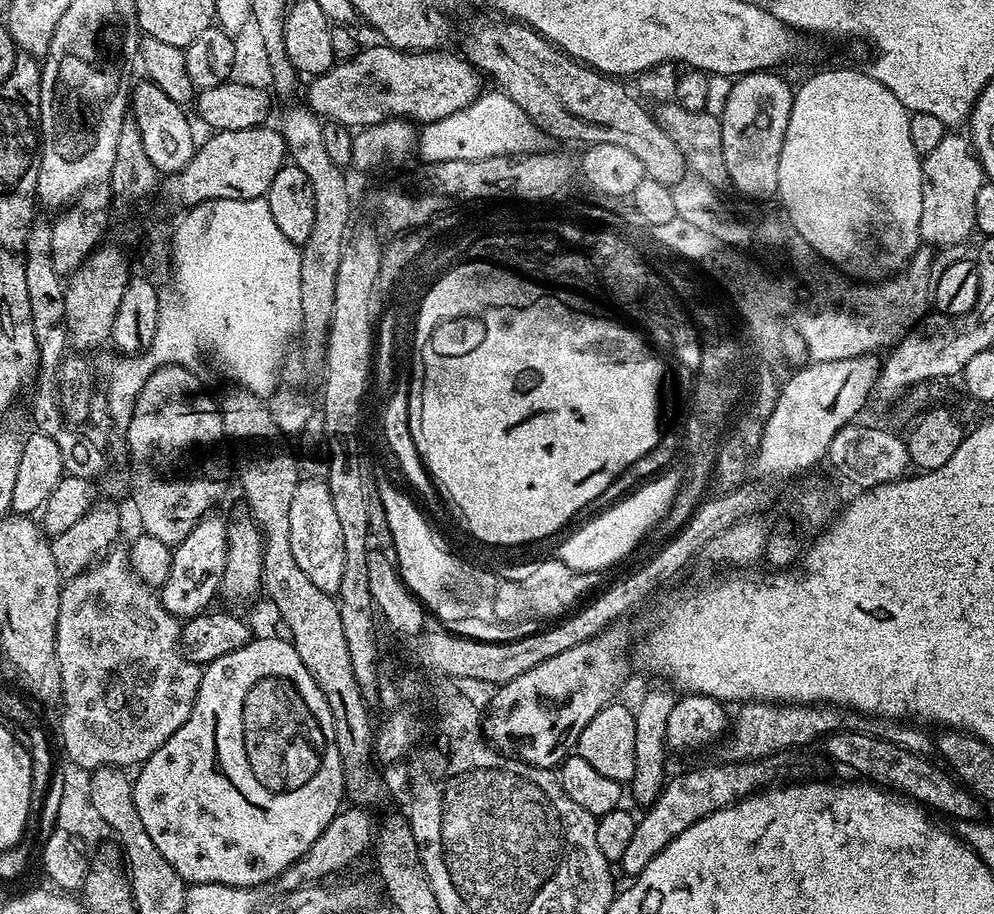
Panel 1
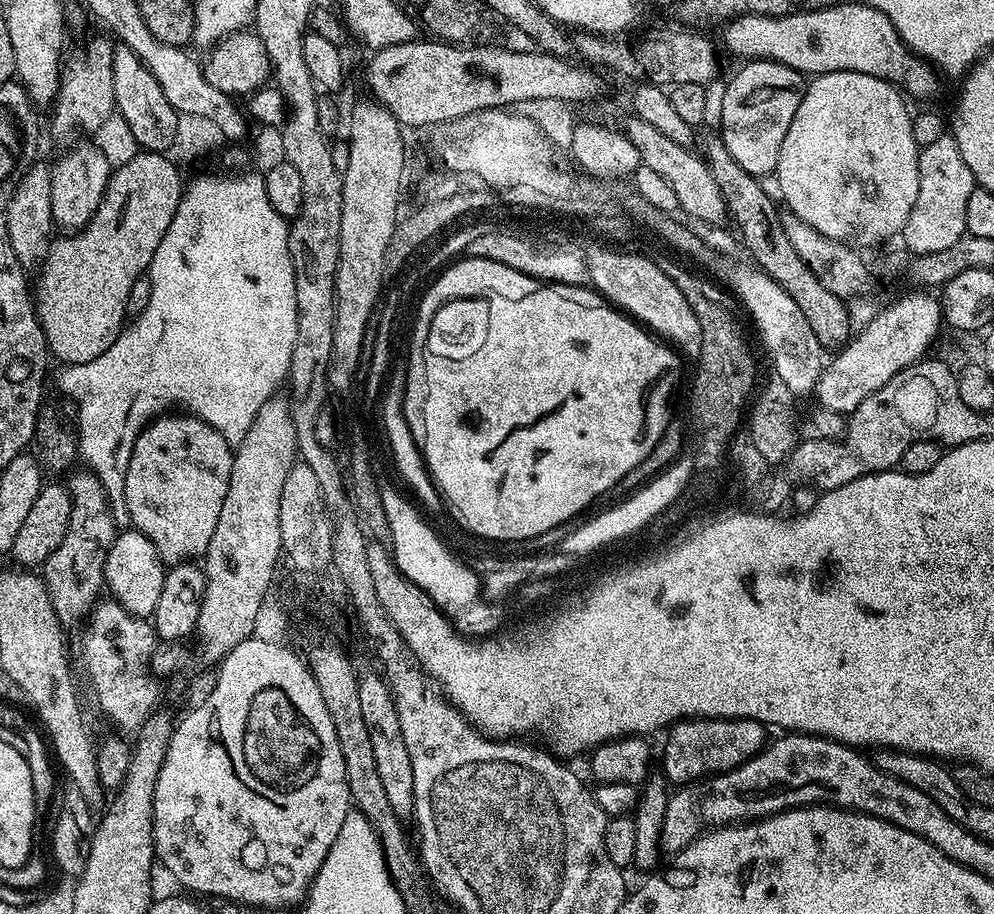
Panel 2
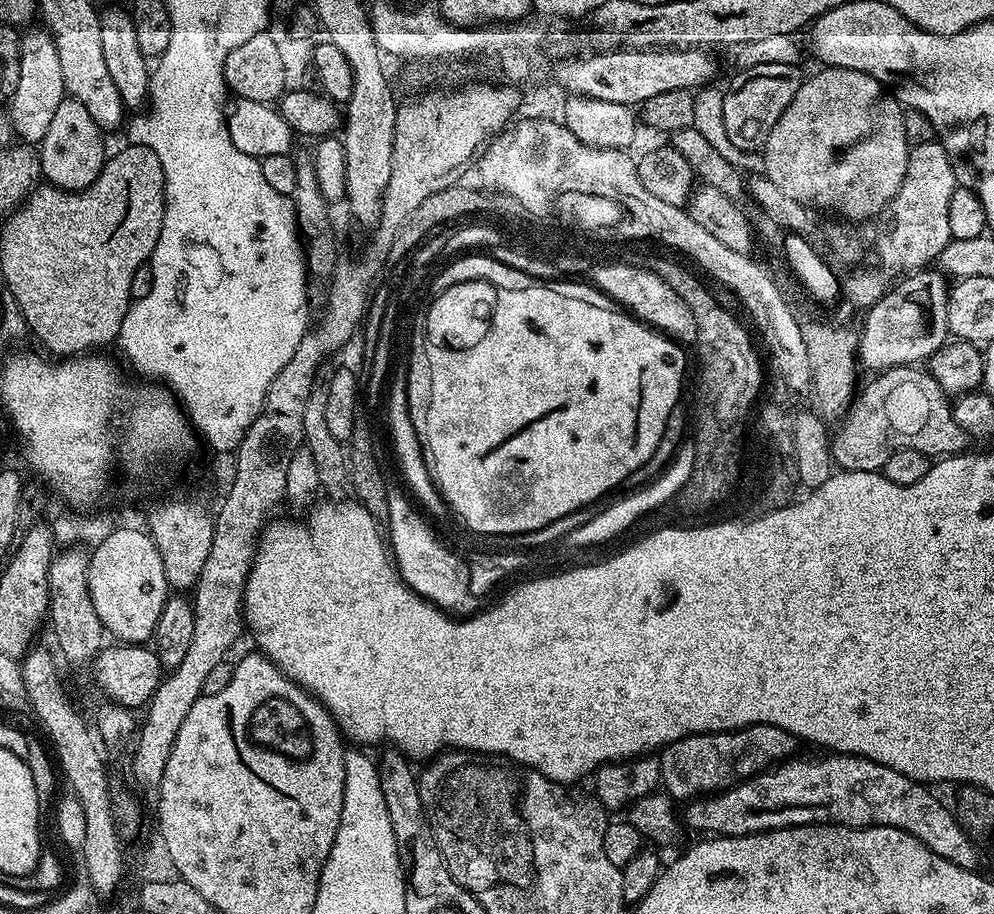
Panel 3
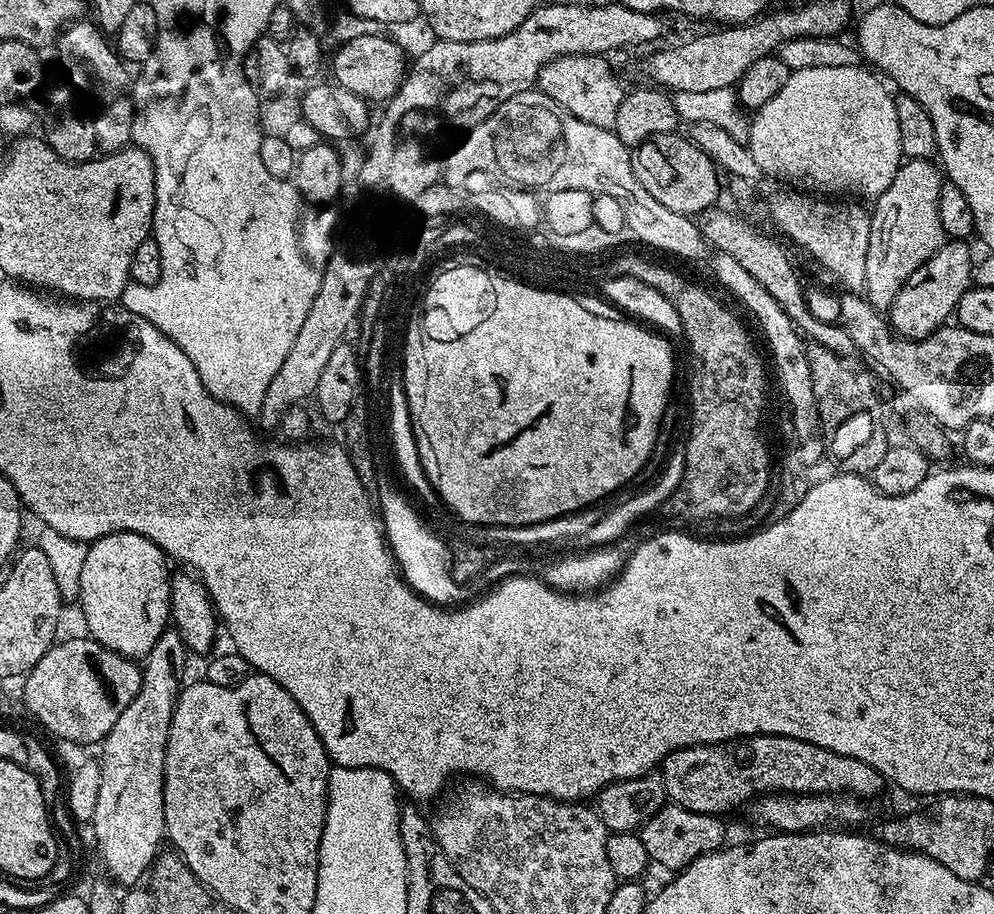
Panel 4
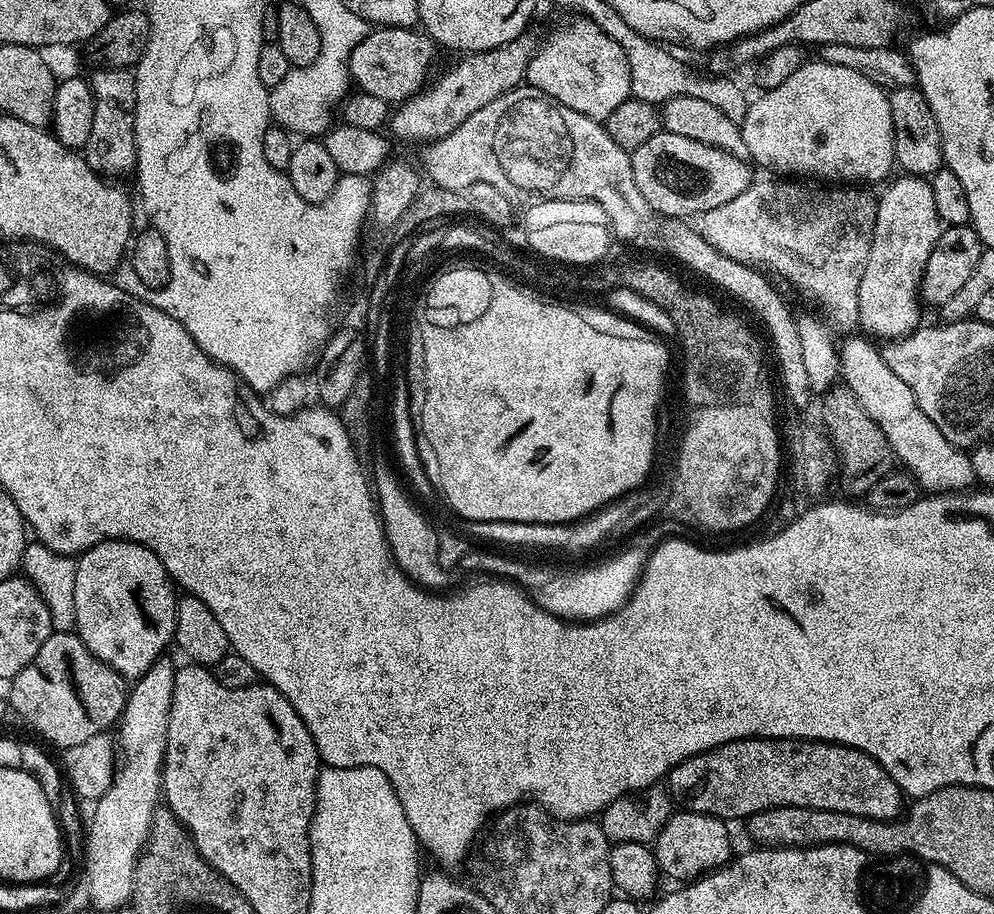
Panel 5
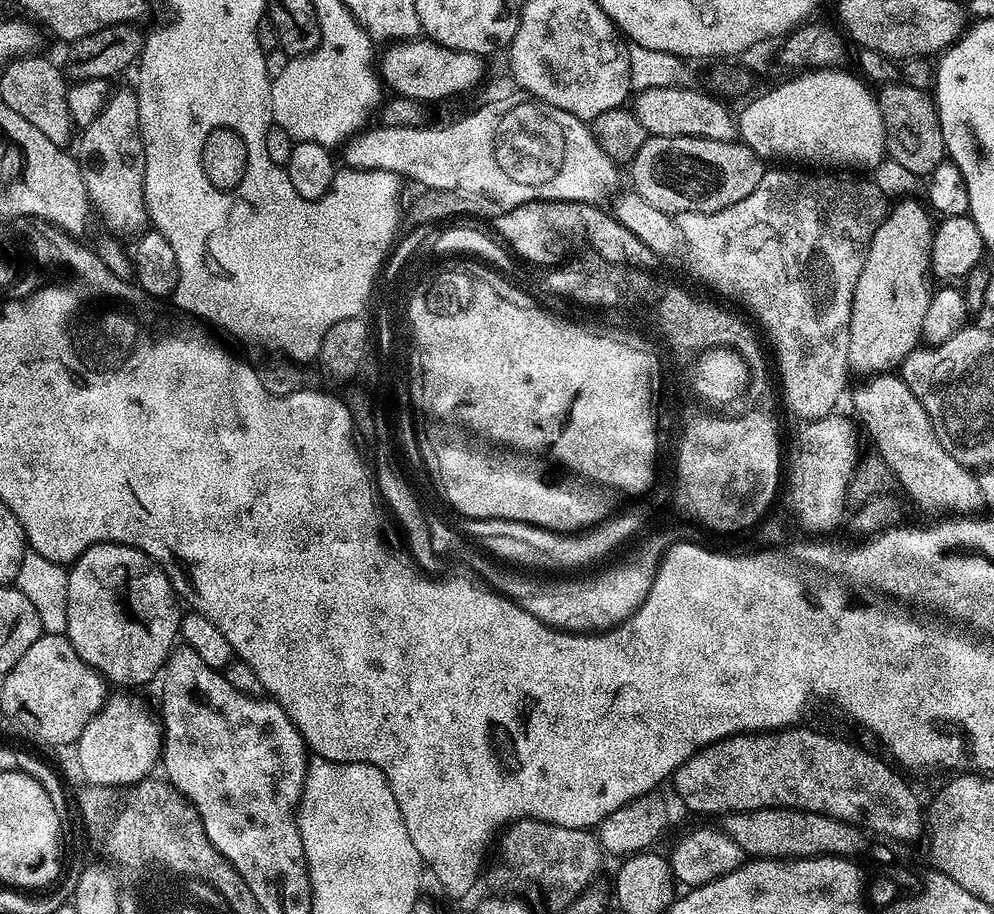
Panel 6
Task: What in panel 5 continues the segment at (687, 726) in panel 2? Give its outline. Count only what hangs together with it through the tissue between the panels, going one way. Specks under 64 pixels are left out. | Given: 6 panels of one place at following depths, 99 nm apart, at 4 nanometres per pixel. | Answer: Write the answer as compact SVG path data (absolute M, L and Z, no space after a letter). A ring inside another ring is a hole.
M753 738L719 744L709 752L691 756L674 766L666 777L666 787L681 809L701 812L707 816L719 816L725 822L740 819L743 821L771 808L834 810L875 820L894 820L901 815L906 804L906 797L894 782L894 778L890 778L888 771L873 756L845 744L827 744L824 740Z

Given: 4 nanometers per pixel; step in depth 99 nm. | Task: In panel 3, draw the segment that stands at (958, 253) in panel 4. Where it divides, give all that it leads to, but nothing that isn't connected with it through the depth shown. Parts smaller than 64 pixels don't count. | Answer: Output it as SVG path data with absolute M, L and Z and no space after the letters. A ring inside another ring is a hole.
M917 270L905 275L901 284L893 283L888 292L871 308L867 309L864 320L864 329L859 329L860 351L858 360L861 365L872 370L885 368L897 368L900 364L909 366L919 365L927 361L939 348L943 348L949 339L948 319L946 318L946 306L948 305L949 277L939 270Z

